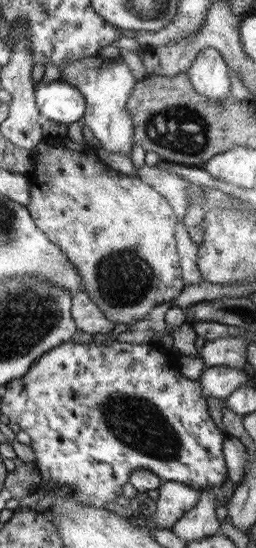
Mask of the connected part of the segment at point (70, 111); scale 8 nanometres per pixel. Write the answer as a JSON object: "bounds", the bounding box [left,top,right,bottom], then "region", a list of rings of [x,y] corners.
{"bounds":[34,80,86,126],"region":[[[63,80],[35,84],[34,95],[43,120],[70,126],[81,120],[86,112],[84,95]]]}

